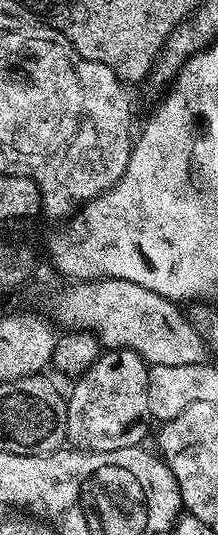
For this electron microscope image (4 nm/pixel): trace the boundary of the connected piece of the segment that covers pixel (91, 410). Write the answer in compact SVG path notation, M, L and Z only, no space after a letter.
M105 350L91 364L86 374L74 381L74 391L67 399L65 408L65 433L68 441L76 449L98 454L99 452L115 452L119 448L141 446L145 438L145 422L149 418L147 408L147 380L149 366L138 354L130 350Z

